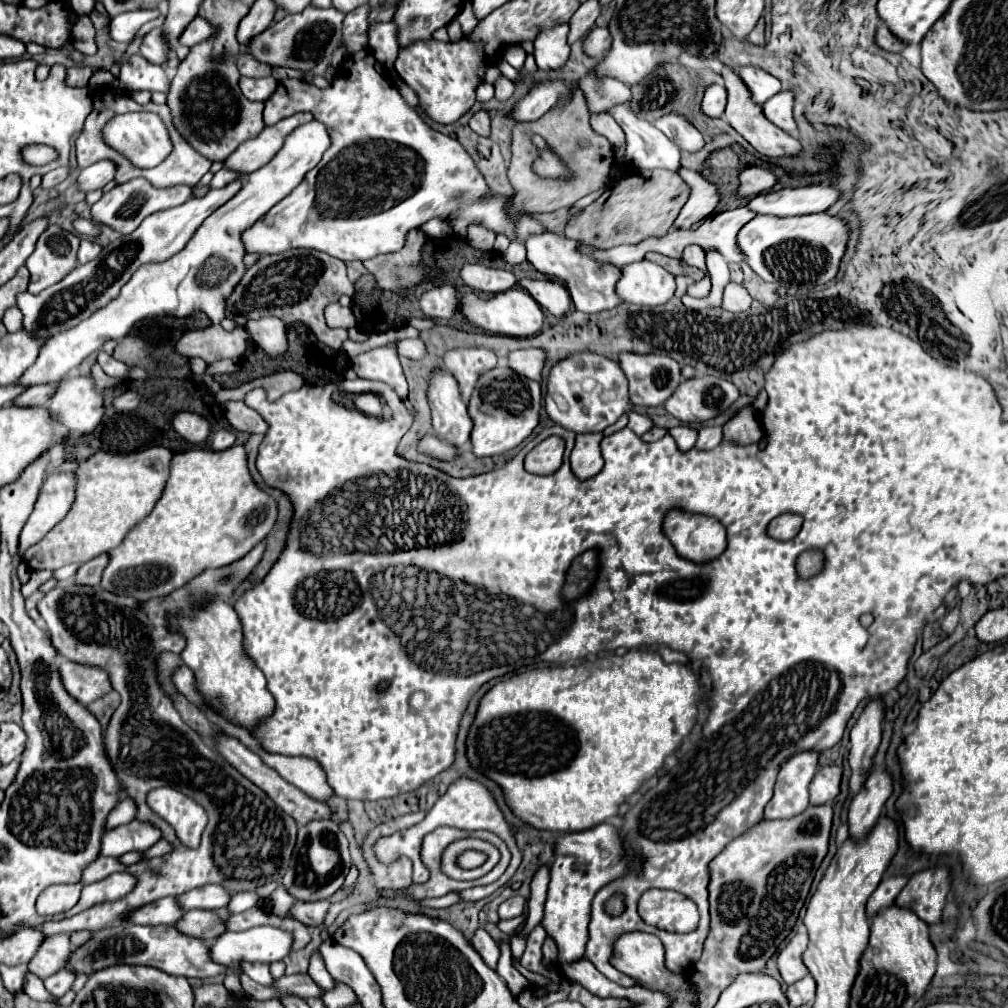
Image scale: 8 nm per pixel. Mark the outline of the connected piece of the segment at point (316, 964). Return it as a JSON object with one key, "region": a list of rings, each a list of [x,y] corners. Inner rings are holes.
{"region":[[[313,950],[311,958],[309,958],[309,974],[311,974],[311,978],[313,978],[324,991],[333,988],[333,982],[335,982],[335,980],[329,976],[329,972],[327,972],[327,968],[325,968],[325,962],[323,962],[323,958],[321,958],[321,954],[319,954],[319,950]]]}

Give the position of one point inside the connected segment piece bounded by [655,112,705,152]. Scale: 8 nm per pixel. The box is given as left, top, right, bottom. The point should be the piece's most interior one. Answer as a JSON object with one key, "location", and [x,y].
{"location":[675,126]}

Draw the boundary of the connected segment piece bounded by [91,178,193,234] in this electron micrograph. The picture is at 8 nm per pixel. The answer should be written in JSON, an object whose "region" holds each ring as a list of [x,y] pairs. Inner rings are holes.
{"region":[[[135,178],[135,180],[129,180],[125,184],[111,188],[109,192],[105,192],[101,196],[101,200],[91,206],[91,216],[95,222],[105,224],[119,234],[131,234],[153,212],[161,212],[161,210],[179,206],[185,200],[189,200],[191,196],[193,196],[193,190],[189,186],[173,186],[167,190],[155,190],[145,178]]]}

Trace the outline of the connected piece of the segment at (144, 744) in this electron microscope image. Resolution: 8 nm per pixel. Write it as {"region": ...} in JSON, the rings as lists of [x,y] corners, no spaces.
{"region":[[[261,540],[237,562],[223,568],[203,570],[171,594],[145,602],[79,584],[57,586],[39,600],[37,610],[47,622],[51,642],[55,642],[59,654],[79,664],[101,666],[109,672],[113,688],[121,694],[121,706],[111,716],[105,732],[105,746],[115,774],[119,774],[121,782],[127,784],[127,796],[137,802],[139,818],[147,820],[147,794],[159,786],[171,786],[185,792],[209,812],[209,824],[197,848],[177,846],[163,858],[126,867],[118,859],[99,856],[85,868],[80,882],[91,884],[113,872],[126,871],[137,878],[135,890],[117,902],[103,902],[71,918],[45,922],[39,926],[45,934],[73,934],[77,930],[95,932],[113,922],[127,920],[127,916],[139,906],[165,896],[179,896],[205,884],[221,884],[231,892],[255,890],[267,882],[265,874],[269,880],[273,874],[285,874],[297,838],[295,820],[279,810],[277,804],[263,794],[263,790],[259,790],[233,766],[227,766],[227,760],[221,758],[221,754],[215,754],[215,750],[211,750],[203,738],[181,720],[179,712],[173,708],[173,700],[165,690],[159,690],[155,666],[159,652],[181,654],[187,646],[187,638],[181,632],[171,630],[169,618],[191,616],[193,610],[199,610],[219,598],[229,602],[239,584],[247,580],[261,562],[265,548],[267,540]]]}

